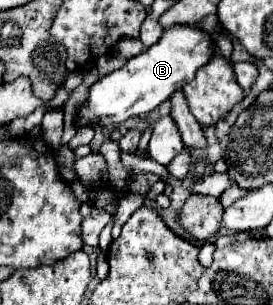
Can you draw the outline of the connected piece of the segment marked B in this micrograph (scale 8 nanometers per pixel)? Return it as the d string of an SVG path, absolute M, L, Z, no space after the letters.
M173 26L165 30L157 44L143 50L139 56L133 56L123 68L109 72L89 88L87 102L77 114L77 130L81 132L85 128L119 126L131 116L149 114L175 90L191 82L191 78L195 78L195 72L209 62L213 52L215 46L209 34L205 34L201 28Z

